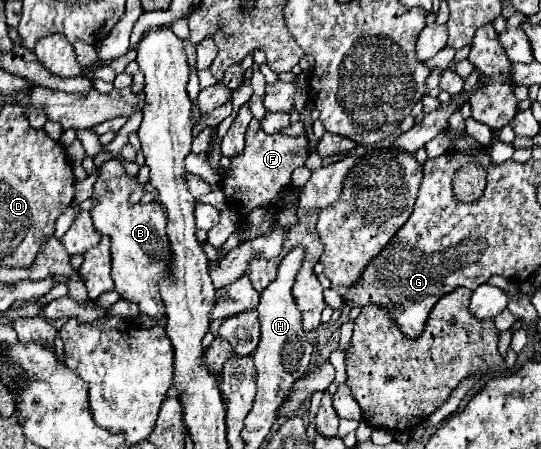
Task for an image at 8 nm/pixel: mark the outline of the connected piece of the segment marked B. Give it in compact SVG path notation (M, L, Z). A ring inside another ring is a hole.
M120 159L104 161L98 169L92 199L96 201L90 215L94 227L110 237L112 255L112 279L122 299L136 303L142 313L150 317L162 317L162 301L158 297L158 281L166 275L170 261L170 243L166 237L166 213L160 201L154 203L130 203L130 193L136 189L136 177L130 177Z

